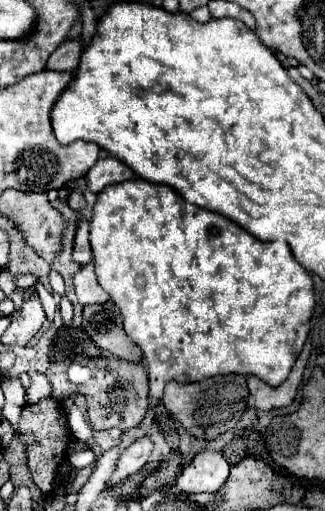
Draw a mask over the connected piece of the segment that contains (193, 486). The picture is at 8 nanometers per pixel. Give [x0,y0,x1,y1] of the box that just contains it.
[171,448,229,494]

